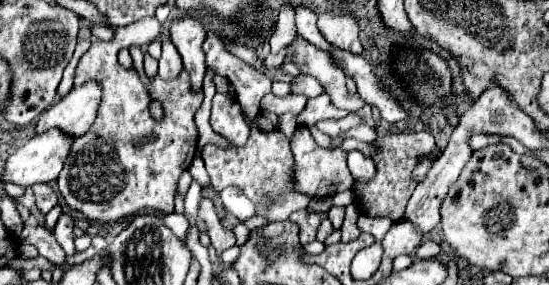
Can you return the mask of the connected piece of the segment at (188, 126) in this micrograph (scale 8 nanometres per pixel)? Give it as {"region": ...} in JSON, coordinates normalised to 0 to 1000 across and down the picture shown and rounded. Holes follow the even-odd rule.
{"region":[[[275,60],[275,67],[253,67],[253,81],[239,81],[231,95],[217,95],[209,130],[202,144],[169,144],[162,179],[151,186],[140,249],[137,249],[137,298],[155,291],[155,277],[180,277],[188,291],[188,361],[180,368],[180,404],[158,460],[158,474],[148,474],[137,488],[129,516],[129,544],[122,551],[122,572],[115,600],[104,621],[107,670],[118,691],[118,712],[133,740],[148,740],[162,775],[180,782],[202,782],[213,768],[224,768],[231,754],[242,754],[250,740],[260,740],[268,726],[315,740],[315,677],[322,656],[322,635],[330,607],[348,579],[355,530],[359,530],[359,439],[355,439],[355,389],[370,361],[370,326],[348,333],[341,319],[341,256],[333,249],[319,291],[297,291],[290,270],[279,277],[275,305],[260,305],[253,284],[253,263],[246,242],[224,242],[213,214],[217,172],[239,158],[271,154],[291,119],[295,84]],[[282,340],[297,361],[301,404],[297,425],[282,425],[271,404],[271,347]]]}

